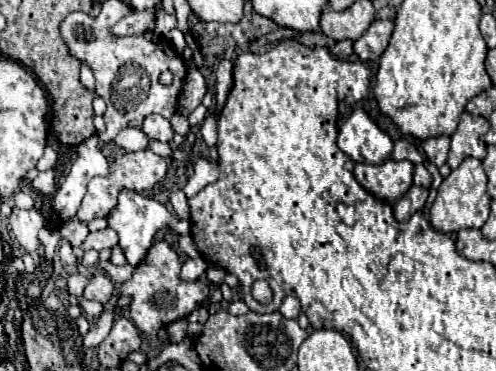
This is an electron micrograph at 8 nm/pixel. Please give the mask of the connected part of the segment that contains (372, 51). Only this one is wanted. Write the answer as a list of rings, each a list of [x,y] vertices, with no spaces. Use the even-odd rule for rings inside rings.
[[[376,19],[368,27],[368,31],[354,43],[354,53],[362,61],[378,59],[384,53],[384,49],[388,47],[392,31],[394,31],[394,21],[390,21],[390,19]]]

